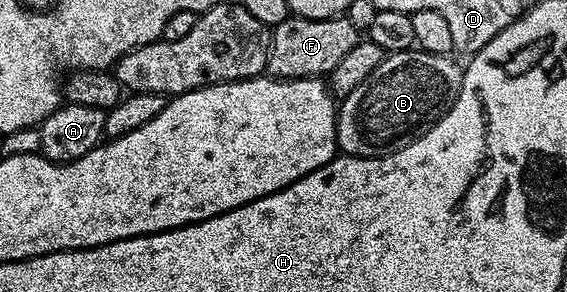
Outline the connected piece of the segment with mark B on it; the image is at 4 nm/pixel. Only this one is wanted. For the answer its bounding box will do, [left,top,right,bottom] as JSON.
[337,48,463,158]

